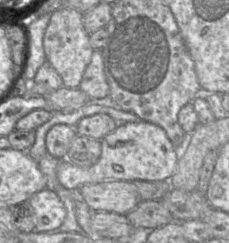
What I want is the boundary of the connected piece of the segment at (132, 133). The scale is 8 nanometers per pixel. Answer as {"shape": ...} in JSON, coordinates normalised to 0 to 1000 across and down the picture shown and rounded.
{"shape":[[[624,494],[515,506],[502,535],[437,580],[441,638],[393,687],[345,687],[297,654],[258,654],[245,720],[271,765],[341,786],[371,757],[498,741],[738,745],[769,704],[786,621],[751,593],[721,535],[686,510]]]}

